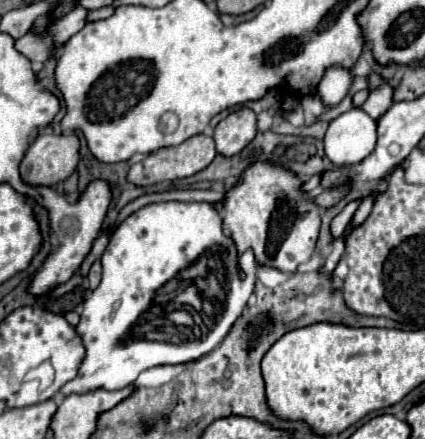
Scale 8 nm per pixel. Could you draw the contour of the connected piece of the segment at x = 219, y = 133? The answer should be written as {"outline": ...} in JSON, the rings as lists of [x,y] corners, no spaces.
{"outline":[[[239,109],[229,113],[217,127],[215,127],[215,145],[217,153],[223,157],[233,157],[241,153],[257,133],[257,115],[251,109]]]}

